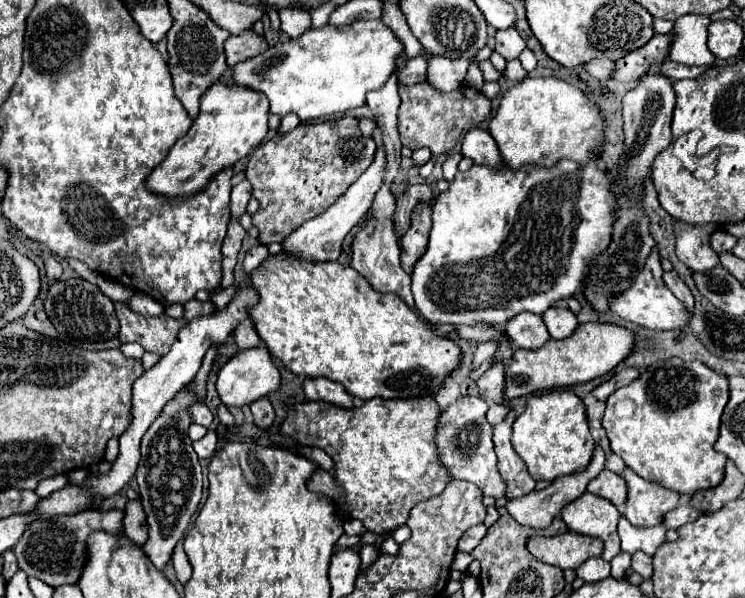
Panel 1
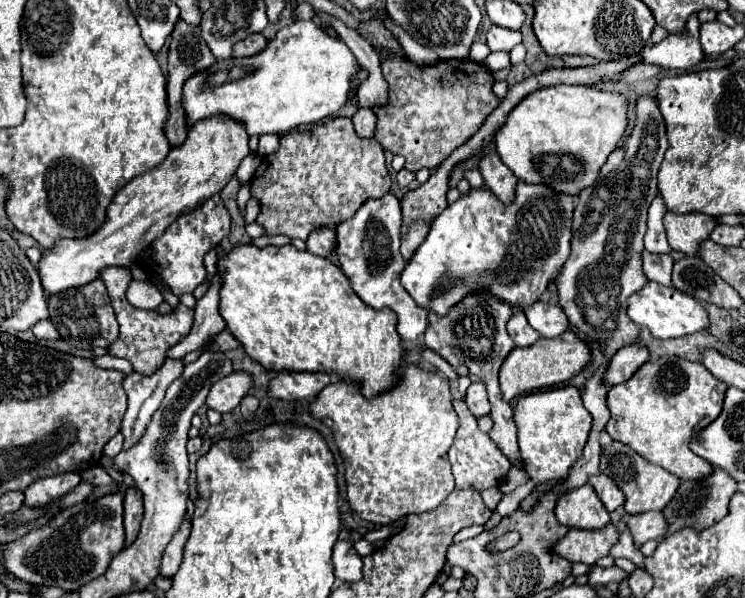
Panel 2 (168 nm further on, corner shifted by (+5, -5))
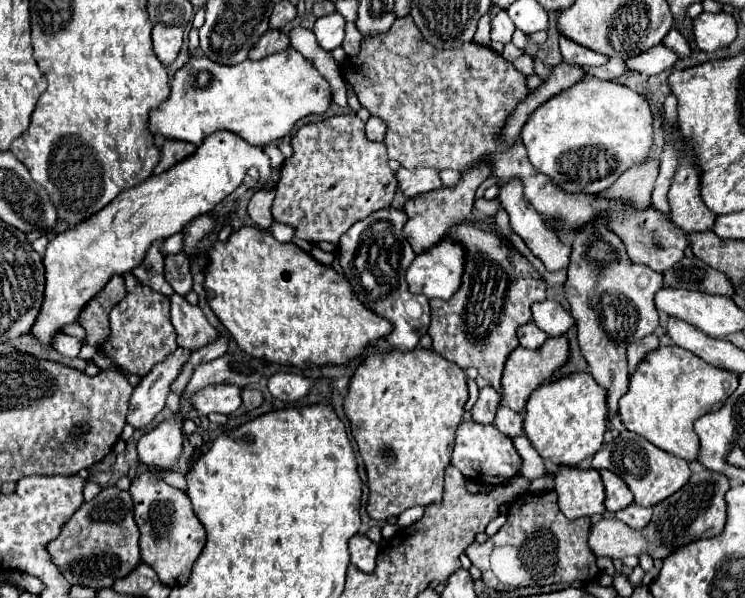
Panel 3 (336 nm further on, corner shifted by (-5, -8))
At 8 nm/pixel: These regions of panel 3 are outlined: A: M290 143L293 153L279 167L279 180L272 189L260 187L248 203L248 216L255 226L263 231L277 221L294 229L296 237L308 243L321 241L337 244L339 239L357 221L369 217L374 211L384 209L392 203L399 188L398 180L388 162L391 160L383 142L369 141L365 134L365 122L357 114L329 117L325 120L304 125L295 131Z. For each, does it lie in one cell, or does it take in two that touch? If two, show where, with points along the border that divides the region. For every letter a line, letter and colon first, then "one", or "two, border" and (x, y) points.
A: two, border (274, 188), (274, 196), (270, 208), (274, 220)

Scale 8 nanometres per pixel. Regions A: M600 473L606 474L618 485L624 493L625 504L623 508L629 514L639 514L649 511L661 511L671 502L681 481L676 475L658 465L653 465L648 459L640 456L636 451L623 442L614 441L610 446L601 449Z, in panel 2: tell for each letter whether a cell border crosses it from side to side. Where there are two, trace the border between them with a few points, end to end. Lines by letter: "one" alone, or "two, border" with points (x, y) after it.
A: one

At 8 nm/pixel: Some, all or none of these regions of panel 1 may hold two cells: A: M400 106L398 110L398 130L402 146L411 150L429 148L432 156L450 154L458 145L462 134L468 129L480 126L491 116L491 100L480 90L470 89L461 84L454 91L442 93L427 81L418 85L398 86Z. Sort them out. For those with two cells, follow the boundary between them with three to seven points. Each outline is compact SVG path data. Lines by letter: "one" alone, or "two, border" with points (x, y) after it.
A: one

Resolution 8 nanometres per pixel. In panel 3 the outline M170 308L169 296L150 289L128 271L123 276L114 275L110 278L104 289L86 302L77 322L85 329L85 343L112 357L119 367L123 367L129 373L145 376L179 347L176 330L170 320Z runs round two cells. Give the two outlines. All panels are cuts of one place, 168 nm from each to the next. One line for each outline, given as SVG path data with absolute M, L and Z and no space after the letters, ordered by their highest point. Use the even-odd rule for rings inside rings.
M131 271L123 274L126 296L110 313L110 336L99 347L129 373L145 376L179 347L176 330L170 320L169 296L144 285Z
M114 275L98 294L83 306L77 322L85 329L85 343L96 347L104 344L110 336L110 313L126 296L127 289L123 276Z

